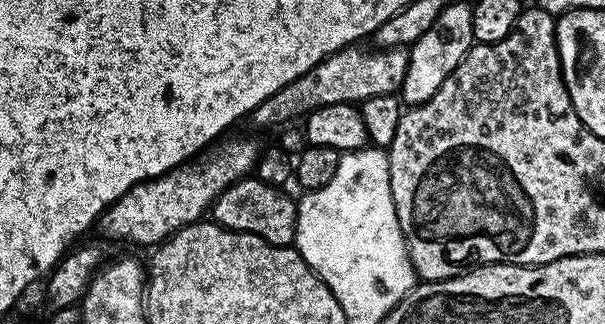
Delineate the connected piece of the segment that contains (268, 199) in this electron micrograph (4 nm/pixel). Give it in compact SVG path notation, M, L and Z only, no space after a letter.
M257 178L238 180L223 190L212 205L213 223L237 232L251 232L281 248L293 245L298 225L298 205L286 190L273 188Z

